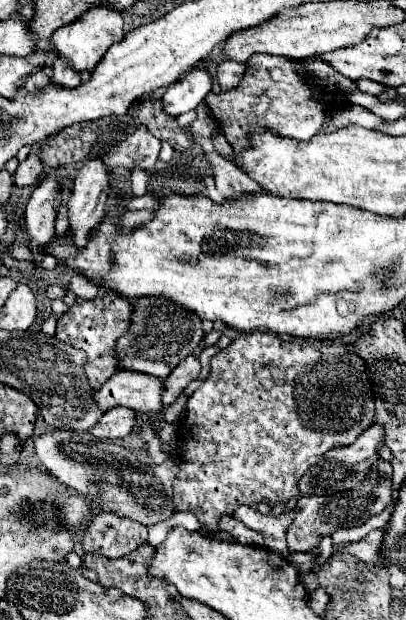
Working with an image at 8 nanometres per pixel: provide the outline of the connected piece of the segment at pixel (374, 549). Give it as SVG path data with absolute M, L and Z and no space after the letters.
M383 529L371 531L357 543L333 547L333 553L349 553L349 555L357 557L357 561L373 567L373 565L377 565L377 561L381 561L381 539L383 539L383 533L385 533Z

